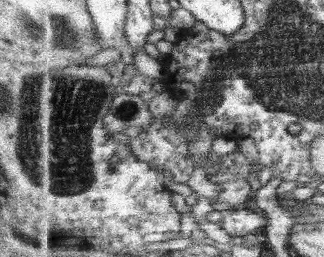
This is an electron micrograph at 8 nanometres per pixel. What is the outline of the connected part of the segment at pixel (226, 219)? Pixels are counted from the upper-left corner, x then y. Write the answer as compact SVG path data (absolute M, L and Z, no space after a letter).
M249 206L241 210L226 210L222 213L220 227L229 236L241 236L251 240L255 233L261 233L263 227L267 227L265 213L255 210Z

